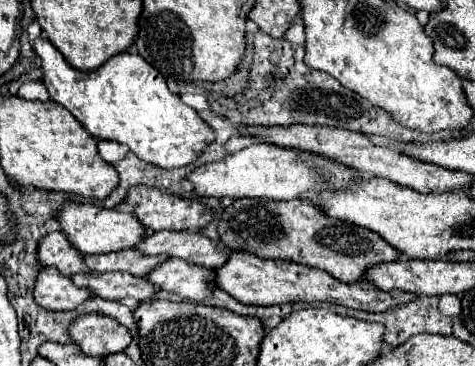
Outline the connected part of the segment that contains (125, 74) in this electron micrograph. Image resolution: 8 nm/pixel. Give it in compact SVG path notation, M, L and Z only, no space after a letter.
M39 38L39 40L35 40L33 46L35 46L37 56L41 58L41 68L45 72L43 84L49 90L51 100L65 106L95 138L115 140L119 144L125 144L141 160L155 164L159 168L165 168L165 170L189 166L215 140L211 126L193 108L183 104L181 98L167 88L165 78L151 64L147 64L139 54L123 52L119 56L113 56L111 60L107 60L101 68L97 68L93 72L81 72L81 70L71 68L67 64L67 60L59 54L59 50L49 40Z

